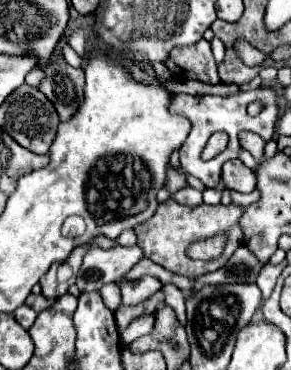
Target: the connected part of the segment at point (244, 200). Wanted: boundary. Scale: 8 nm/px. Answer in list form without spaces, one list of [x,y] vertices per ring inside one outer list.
[[[254,190],[254,192],[250,192],[250,194],[232,192],[232,202],[234,202],[234,204],[238,204],[238,206],[242,206],[242,208],[246,208],[246,206],[254,204],[258,198],[260,198],[260,192],[258,192],[258,190]]]

